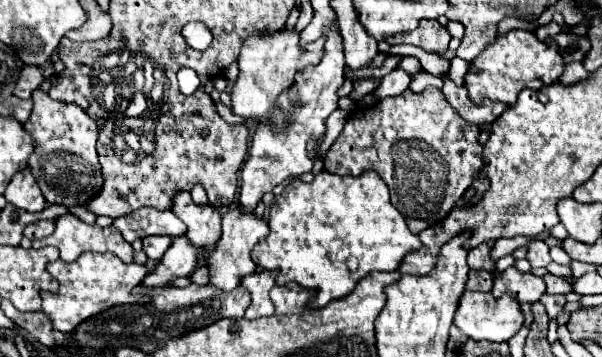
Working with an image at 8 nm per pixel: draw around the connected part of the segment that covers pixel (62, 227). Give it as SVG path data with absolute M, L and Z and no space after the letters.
M64 213L56 219L56 229L52 235L32 241L34 249L42 249L46 245L54 245L60 251L62 261L74 261L78 259L84 251L94 251L94 253L114 253L124 263L132 263L132 245L124 243L120 231L110 225L110 227L98 227L98 225L88 225L82 219L78 219L72 213Z

